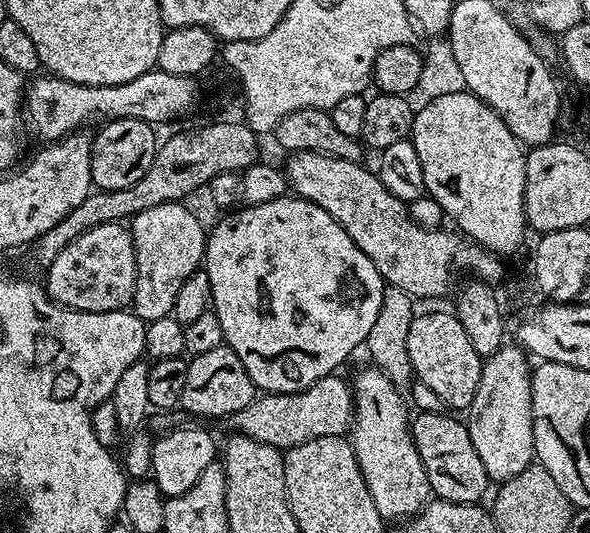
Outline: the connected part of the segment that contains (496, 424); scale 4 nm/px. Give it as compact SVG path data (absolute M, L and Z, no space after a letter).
M507 343L500 351L496 351L496 355L483 360L480 387L476 387L476 395L468 410L468 428L472 435L472 447L476 447L491 482L501 483L512 479L512 475L520 475L520 471L524 471L524 467L528 467L535 460L531 374L531 358L517 343Z

